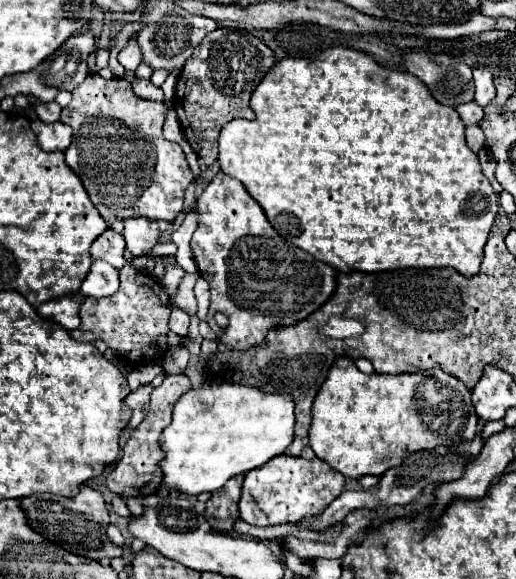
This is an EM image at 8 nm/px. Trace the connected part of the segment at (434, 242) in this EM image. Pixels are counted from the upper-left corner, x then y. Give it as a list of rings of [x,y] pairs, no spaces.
[[[334,46],[324,50],[314,60],[290,57],[272,66],[258,88],[252,94],[250,106],[256,112],[254,120],[232,120],[220,130],[218,138],[218,164],[220,170],[244,184],[250,196],[262,206],[274,230],[290,240],[294,246],[310,252],[316,260],[322,260],[338,270],[350,272],[382,272],[398,268],[454,268],[462,276],[474,276],[480,270],[484,258],[484,246],[488,232],[498,214],[498,196],[482,174],[478,156],[468,148],[465,138],[466,126],[454,108],[438,104],[430,90],[416,76],[400,70],[388,70],[380,66],[370,54],[352,48]]]

